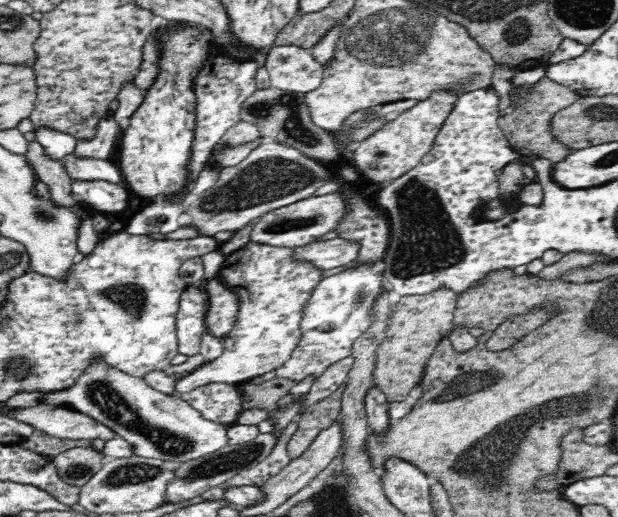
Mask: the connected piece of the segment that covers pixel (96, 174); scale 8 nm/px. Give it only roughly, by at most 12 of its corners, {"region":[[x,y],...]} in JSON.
{"region":[[65,156],[72,181],[106,180],[126,187],[109,160]]}

